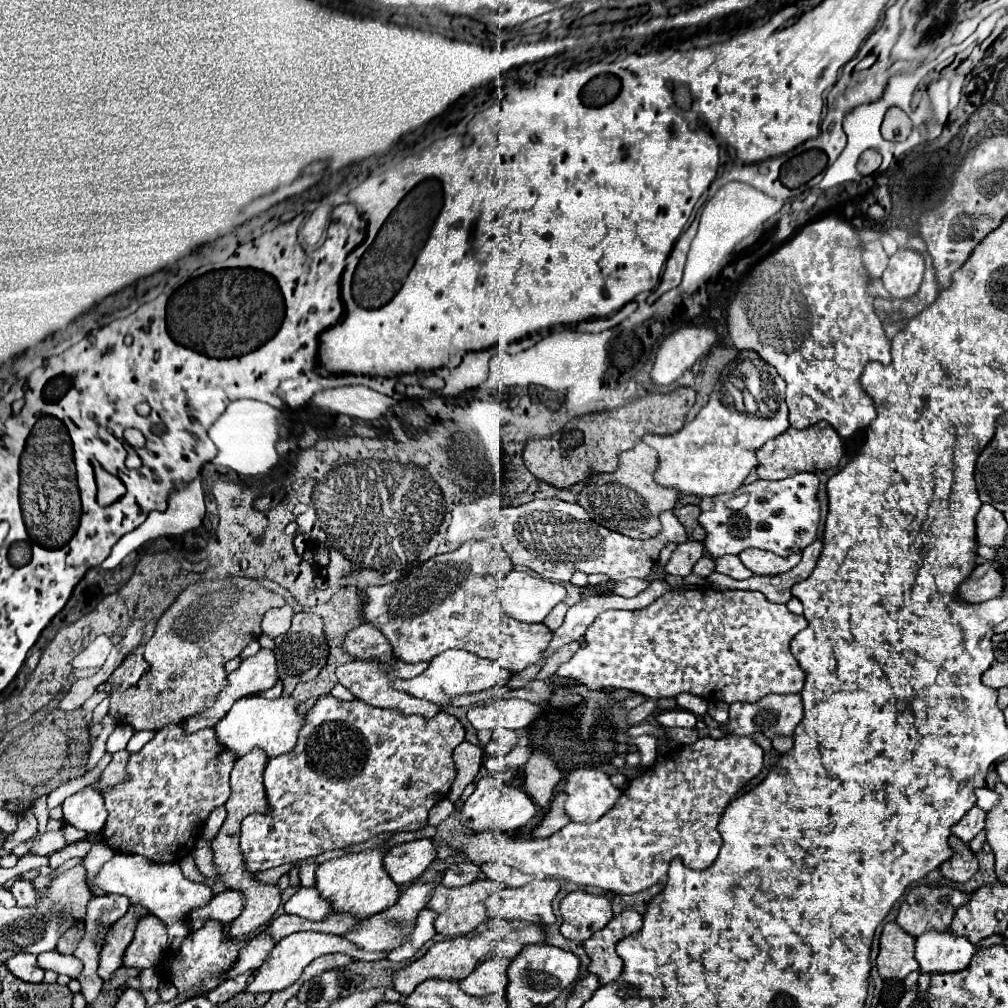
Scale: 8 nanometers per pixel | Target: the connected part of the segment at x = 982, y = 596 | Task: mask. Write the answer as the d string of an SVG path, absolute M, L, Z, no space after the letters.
M992 559L980 563L970 579L966 579L960 585L960 597L970 603L980 603L992 597L998 597L1004 589L1004 571L1002 567Z

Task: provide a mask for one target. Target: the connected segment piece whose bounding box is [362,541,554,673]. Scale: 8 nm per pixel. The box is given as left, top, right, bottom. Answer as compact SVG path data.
M468 541L462 543L452 553L436 555L416 567L412 567L406 575L396 579L388 585L378 587L366 587L364 589L364 603L362 613L368 623L378 627L382 635L392 645L394 657L404 663L420 663L420 661L432 661L436 655L440 655L446 649L466 649L478 657L494 659L510 673L522 671L530 663L536 663L542 655L542 651L552 641L554 631L548 629L544 623L522 623L508 615L504 615L500 601L496 599L496 589L502 577L512 571L510 557L500 551L498 563L492 557L492 545L486 541Z

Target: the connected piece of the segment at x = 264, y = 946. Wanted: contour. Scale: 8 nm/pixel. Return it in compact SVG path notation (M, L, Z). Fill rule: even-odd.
M258 933L256 937L252 937L242 949L240 949L240 955L236 957L236 963L224 971L224 975L220 975L220 979L232 979L244 971L250 971L250 969L258 969L264 959L268 959L272 947L276 945L276 941L266 933Z

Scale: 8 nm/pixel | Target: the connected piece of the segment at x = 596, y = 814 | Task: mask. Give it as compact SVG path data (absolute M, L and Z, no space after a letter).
M582 767L582 769L574 769L570 775L568 775L568 781L566 781L566 793L568 793L568 799L566 799L566 813L572 817L572 821L578 821L578 823L592 823L592 821L598 821L604 813L608 813L620 799L620 791L612 785L610 777L606 773L602 773L600 769L592 769L592 767Z

